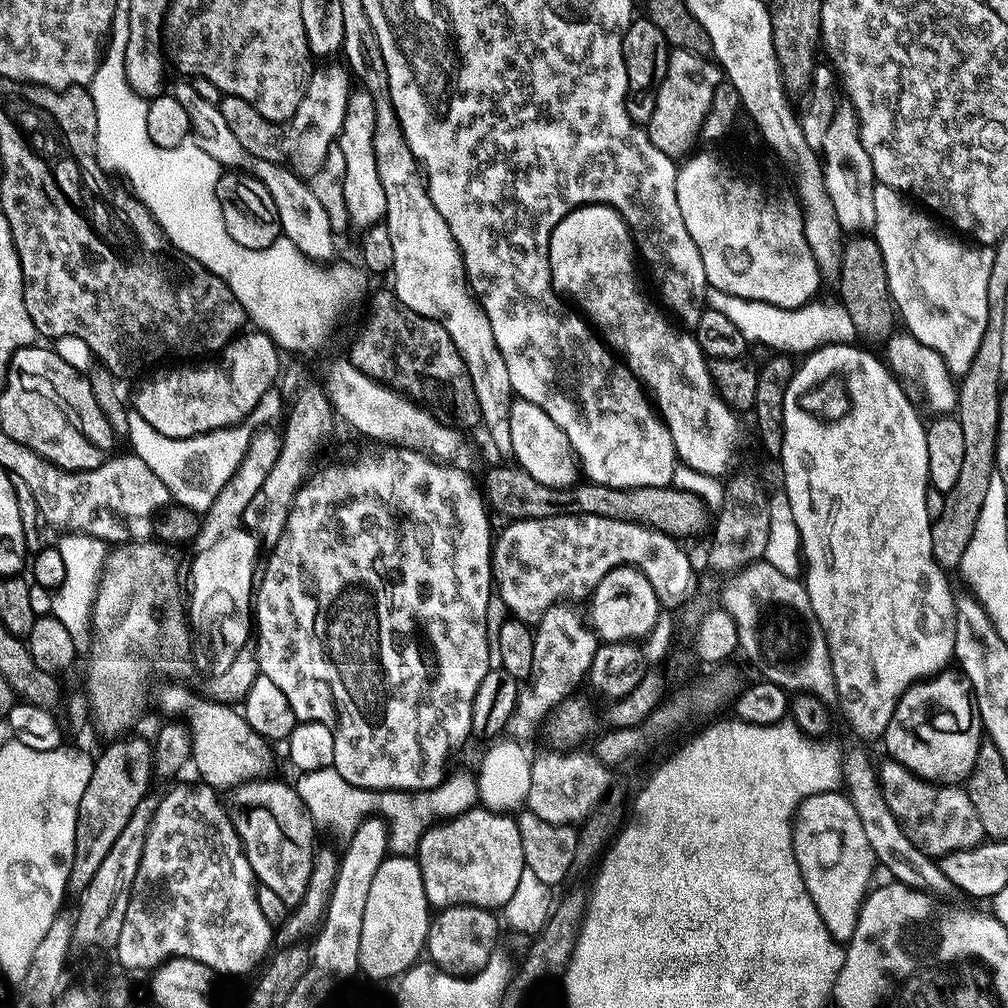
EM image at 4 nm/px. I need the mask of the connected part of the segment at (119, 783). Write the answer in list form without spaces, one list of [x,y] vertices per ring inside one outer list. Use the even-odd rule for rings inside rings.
[[[129,735],[127,738],[116,738],[99,757],[95,757],[90,782],[83,791],[82,800],[78,805],[77,829],[74,831],[74,862],[70,868],[67,891],[79,894],[86,890],[90,878],[98,870],[102,858],[114,846],[118,834],[130,822],[130,814],[134,814],[134,806],[149,795],[153,775],[153,745],[147,740]]]

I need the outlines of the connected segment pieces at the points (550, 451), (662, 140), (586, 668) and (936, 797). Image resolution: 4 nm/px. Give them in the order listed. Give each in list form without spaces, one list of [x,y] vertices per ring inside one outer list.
[[[519,398],[513,399],[510,406],[510,446],[512,456],[519,467],[534,478],[542,486],[555,488],[571,488],[578,480],[578,459],[566,434],[542,410],[542,406],[534,406],[534,402],[526,402]]]
[[[672,48],[669,51],[664,81],[660,83],[660,88],[656,92],[654,114],[646,125],[650,142],[658,146],[662,154],[684,158],[697,147],[696,135],[701,135],[704,119],[714,98],[714,90],[721,82],[722,69],[708,56],[689,52],[687,48]]]
[[[568,602],[551,604],[542,613],[532,637],[532,675],[526,690],[519,693],[515,719],[536,720],[547,708],[559,705],[574,688],[585,683],[594,662],[598,637],[591,627],[571,608]]]
[[[888,758],[885,761],[884,765],[879,765],[878,781],[886,798],[886,806],[890,806],[906,838],[910,838],[910,842],[914,842],[918,850],[933,858],[939,858],[951,852],[977,848],[985,843],[981,819],[978,818],[964,786],[922,780],[897,760]]]

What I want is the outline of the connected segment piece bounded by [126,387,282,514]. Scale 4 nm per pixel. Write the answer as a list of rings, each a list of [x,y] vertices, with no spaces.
[[[275,387],[268,388],[266,394],[262,394],[256,409],[245,420],[231,424],[228,428],[216,428],[212,432],[203,432],[190,438],[170,438],[166,434],[158,434],[158,430],[154,430],[154,426],[150,426],[146,418],[132,410],[128,414],[126,440],[127,443],[132,443],[131,451],[134,455],[142,458],[142,462],[146,462],[146,466],[150,466],[150,470],[158,474],[158,478],[162,478],[169,497],[175,503],[204,514],[238,469],[250,446],[252,435],[271,423],[269,421],[279,414],[280,405],[282,399],[279,391]]]

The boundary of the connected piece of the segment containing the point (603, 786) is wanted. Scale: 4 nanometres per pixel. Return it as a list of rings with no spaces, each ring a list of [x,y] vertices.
[[[548,750],[545,756],[532,760],[530,770],[530,792],[527,798],[527,811],[538,814],[538,818],[551,820],[558,824],[579,825],[592,812],[594,802],[599,802],[609,795],[608,787],[612,784],[609,765],[596,759],[595,755],[580,750],[568,750],[561,754]]]

